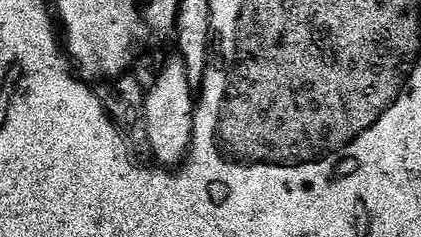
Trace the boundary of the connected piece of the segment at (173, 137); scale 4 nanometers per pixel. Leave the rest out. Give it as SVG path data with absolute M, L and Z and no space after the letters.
M175 55L172 61L163 65L163 70L155 77L147 98L141 101L145 115L145 131L147 132L147 148L150 156L156 157L158 164L163 167L178 167L187 159L193 139L193 123L197 97L189 83L187 68L183 58Z

